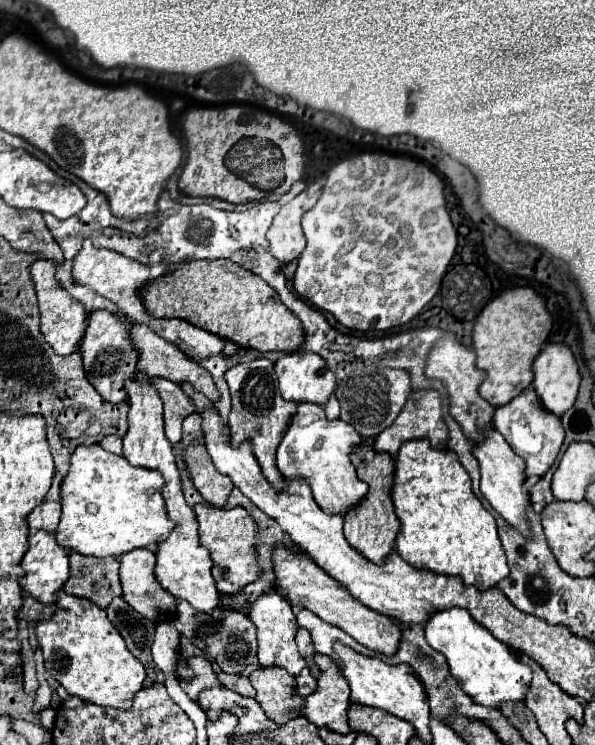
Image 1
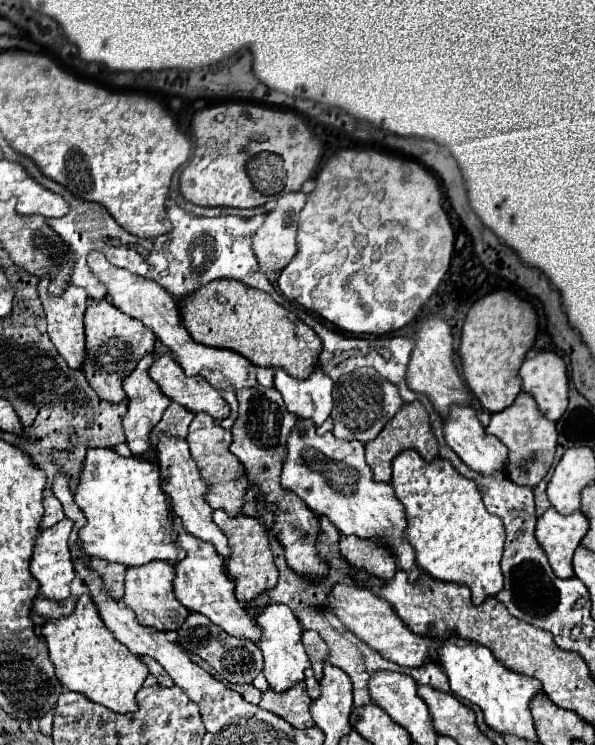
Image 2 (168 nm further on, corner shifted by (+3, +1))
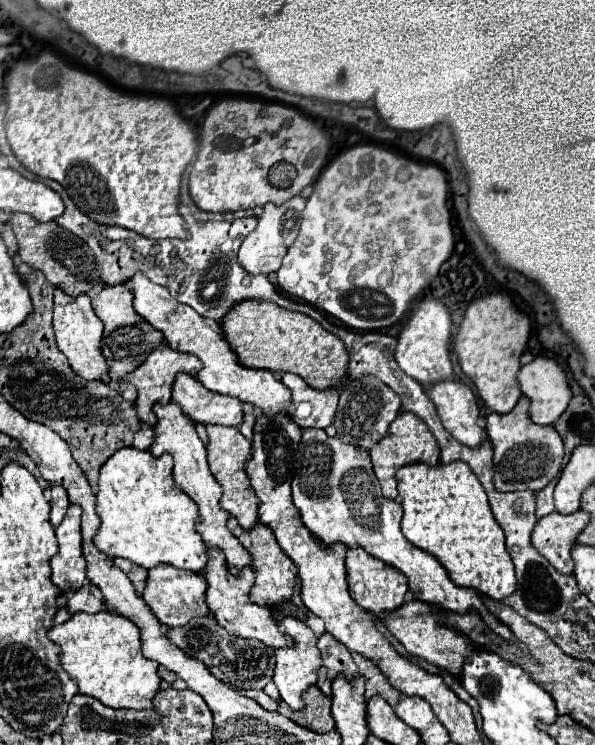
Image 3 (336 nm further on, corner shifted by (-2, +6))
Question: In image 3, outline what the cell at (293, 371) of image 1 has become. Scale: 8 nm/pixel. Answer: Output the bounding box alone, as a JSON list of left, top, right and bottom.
[282,372,338,428]

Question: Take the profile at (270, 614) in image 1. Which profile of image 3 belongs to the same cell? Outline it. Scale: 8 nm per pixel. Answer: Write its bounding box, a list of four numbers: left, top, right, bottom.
[272,618,322,710]

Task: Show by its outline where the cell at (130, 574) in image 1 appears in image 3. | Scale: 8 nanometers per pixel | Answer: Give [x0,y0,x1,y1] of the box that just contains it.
[142,568,210,626]

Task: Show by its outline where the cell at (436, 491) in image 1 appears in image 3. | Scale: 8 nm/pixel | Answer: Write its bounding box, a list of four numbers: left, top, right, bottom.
[396,462,516,600]

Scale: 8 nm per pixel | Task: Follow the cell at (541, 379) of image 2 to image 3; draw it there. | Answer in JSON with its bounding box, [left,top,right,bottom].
[518,356,572,426]

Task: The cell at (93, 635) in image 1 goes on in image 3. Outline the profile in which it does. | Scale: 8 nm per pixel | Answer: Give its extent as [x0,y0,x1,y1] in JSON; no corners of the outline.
[48,612,160,708]

